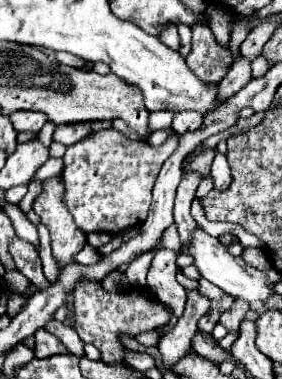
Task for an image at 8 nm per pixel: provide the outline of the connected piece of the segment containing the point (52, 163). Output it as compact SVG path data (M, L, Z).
M47 159L45 163L43 163L43 167L33 175L33 179L31 181L35 181L35 179L39 179L39 181L45 181L47 177L51 179L51 177L55 177L57 173L61 173L63 171L63 161L61 159Z

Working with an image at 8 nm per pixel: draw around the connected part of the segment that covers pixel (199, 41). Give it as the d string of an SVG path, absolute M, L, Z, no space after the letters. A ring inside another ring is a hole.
M195 25L193 27L193 49L185 61L189 69L197 73L197 77L201 77L201 81L221 83L225 73L229 71L233 55L227 47L221 47L217 43L215 35L207 25Z

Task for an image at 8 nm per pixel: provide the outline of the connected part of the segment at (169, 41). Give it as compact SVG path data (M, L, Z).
M165 25L162 33L159 36L159 39L161 39L161 41L163 41L163 43L165 43L168 47L171 47L175 51L178 51L180 46L180 40L175 25Z

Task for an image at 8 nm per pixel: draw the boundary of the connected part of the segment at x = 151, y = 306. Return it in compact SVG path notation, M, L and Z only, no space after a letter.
M80 281L74 290L75 314L73 327L77 329L83 343L93 343L101 351L101 359L105 363L119 363L123 359L123 345L117 341L119 333L139 335L143 331L157 329L171 319L171 311L161 303L151 301L139 291L117 291L107 293L101 283Z

